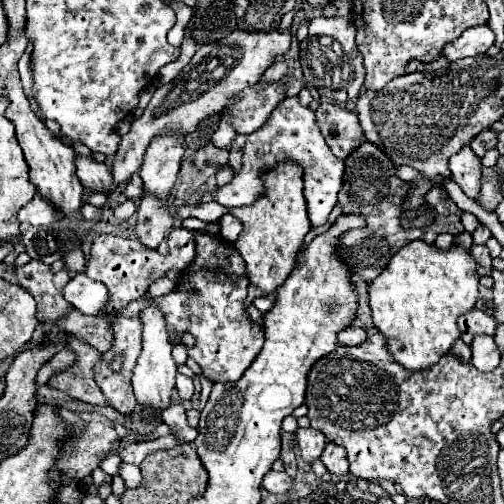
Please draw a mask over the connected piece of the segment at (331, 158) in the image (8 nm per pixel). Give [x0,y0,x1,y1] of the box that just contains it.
[214,96,344,228]

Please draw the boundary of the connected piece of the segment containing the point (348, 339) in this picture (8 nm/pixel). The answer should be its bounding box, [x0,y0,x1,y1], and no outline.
[338,326,366,346]

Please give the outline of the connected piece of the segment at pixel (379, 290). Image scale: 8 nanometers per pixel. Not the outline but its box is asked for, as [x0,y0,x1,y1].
[370,240,478,370]

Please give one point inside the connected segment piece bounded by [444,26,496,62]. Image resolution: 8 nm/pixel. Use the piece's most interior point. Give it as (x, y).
(475, 41)

